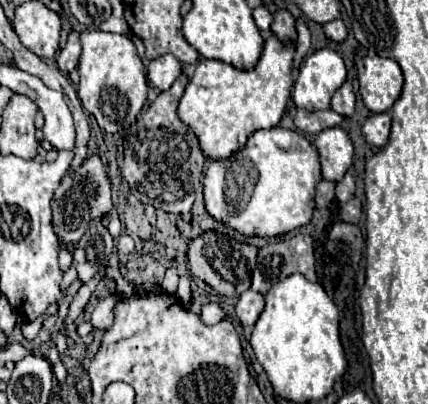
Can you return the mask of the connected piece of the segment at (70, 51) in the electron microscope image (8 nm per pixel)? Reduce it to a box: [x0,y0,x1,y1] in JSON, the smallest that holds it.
[56,31,80,75]

